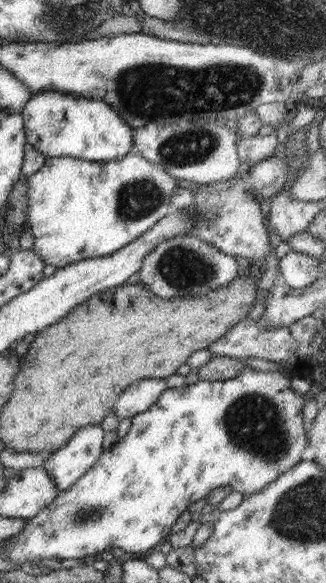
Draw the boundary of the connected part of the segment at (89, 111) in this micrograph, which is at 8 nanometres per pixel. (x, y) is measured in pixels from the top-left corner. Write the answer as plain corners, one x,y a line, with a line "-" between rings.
43,90
28,99
21,115
26,141
45,157
72,157
91,162
115,161
134,150
133,127
123,120
113,106
98,99

